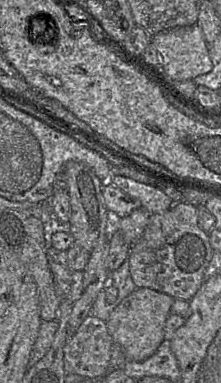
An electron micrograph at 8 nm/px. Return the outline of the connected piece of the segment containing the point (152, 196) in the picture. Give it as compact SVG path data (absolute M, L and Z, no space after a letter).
M111 175L107 183L113 184L129 196L139 200L142 208L149 214L163 213L173 204L171 198L160 189L124 176Z

